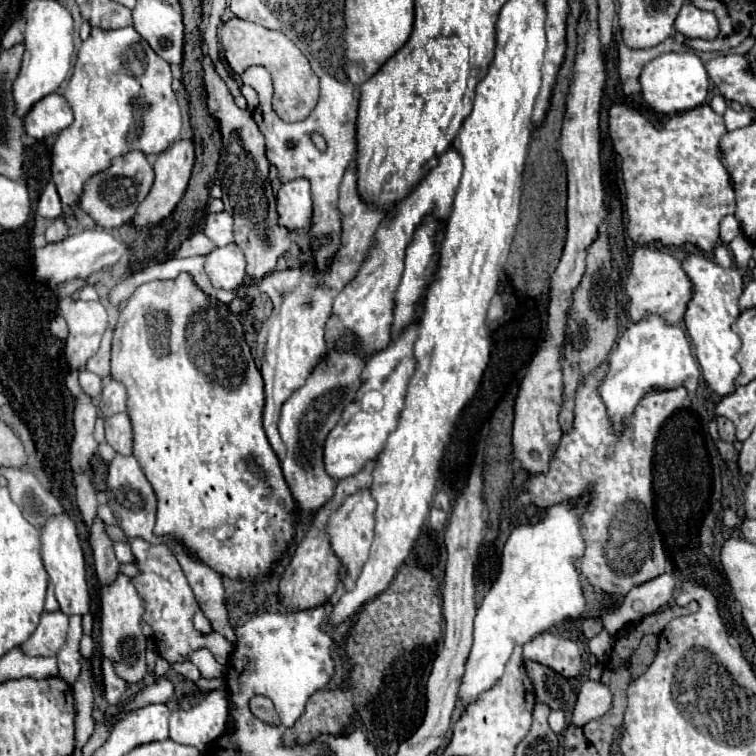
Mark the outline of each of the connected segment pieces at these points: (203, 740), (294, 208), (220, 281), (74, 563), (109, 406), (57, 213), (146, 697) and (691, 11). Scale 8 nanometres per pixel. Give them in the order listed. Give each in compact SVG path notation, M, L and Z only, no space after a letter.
M217 689L205 695L201 707L171 711L171 739L175 743L193 745L199 751L205 751L207 745L225 731L227 705L227 693Z
M295 179L281 185L277 193L279 225L289 231L299 231L311 219L311 193L307 179Z
M235 243L217 247L205 257L205 273L215 289L231 291L245 277L245 257Z
M63 513L59 517L51 517L45 523L45 527L41 529L41 557L49 573L49 579L55 587L59 611L65 615L88 614L91 598L87 581L85 581L85 557L83 557L83 549L75 531L75 523L69 519L69 515Z
M107 381L101 393L101 401L99 401L99 411L103 417L111 417L117 413L125 411L125 403L127 403L127 393L125 387L119 381Z
M47 183L47 187L41 191L39 195L39 203L37 203L37 213L45 219L57 219L61 217L63 209L61 209L61 201L59 201L59 193L55 189L53 183Z
M163 677L163 679L157 679L153 685L145 687L143 691L139 691L139 693L125 705L125 711L133 711L133 709L151 705L151 703L167 703L167 701L173 697L173 693L175 693L173 683L169 683L165 677Z
M685 3L681 13L677 15L675 29L687 37L701 37L701 39L715 39L719 33L717 17L709 11L697 9L693 3Z

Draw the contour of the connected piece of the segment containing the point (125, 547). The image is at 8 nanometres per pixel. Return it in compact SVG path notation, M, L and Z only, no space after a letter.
M113 543L113 549L115 549L115 557L119 563L133 563L129 543Z

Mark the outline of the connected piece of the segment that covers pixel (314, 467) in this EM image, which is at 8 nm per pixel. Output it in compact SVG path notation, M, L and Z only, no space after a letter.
M329 351L307 377L305 385L285 401L279 419L279 435L287 447L283 475L303 513L315 511L333 497L335 481L323 469L323 443L333 425L341 419L345 405L357 399L365 361L351 351Z

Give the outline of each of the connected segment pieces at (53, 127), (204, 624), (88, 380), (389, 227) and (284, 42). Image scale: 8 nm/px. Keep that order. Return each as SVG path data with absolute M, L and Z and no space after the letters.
M51 93L49 97L41 99L23 119L27 135L35 139L47 139L59 135L61 129L67 129L71 123L73 123L73 111L65 101L65 97L59 93Z
M198 608L195 613L193 623L194 627L203 634L209 635L213 632L210 622L205 617L203 611L201 611L200 608Z
M89 371L79 373L79 383L81 383L81 389L87 395L91 395L93 399L99 397L99 393L101 393L101 379L95 373L89 373Z
M449 147L441 157L439 163L427 173L425 179L417 183L417 187L401 201L397 201L391 211L381 221L377 233L375 233L375 247L371 251L371 257L361 265L361 271L357 277L347 283L341 293L337 293L333 301L331 317L325 325L325 339L327 343L339 343L339 337L343 331L351 331L355 339L359 341L359 349L363 353L381 351L391 343L391 327L393 327L393 313L395 313L395 293L399 287L399 281L403 277L403 261L405 253L413 241L415 231L423 223L425 217L433 217L437 221L437 233L435 233L435 247L439 249L445 225L453 209L453 197L459 187L463 171L463 161L457 149Z
M233 17L221 29L221 49L235 75L245 73L245 69L253 65L261 65L271 73L275 87L273 109L287 123L305 119L317 105L319 97L317 75L313 73L309 61L305 61L305 55L297 49L297 45L293 45L293 41L289 41L289 37L285 37L281 31L269 31L261 25Z

